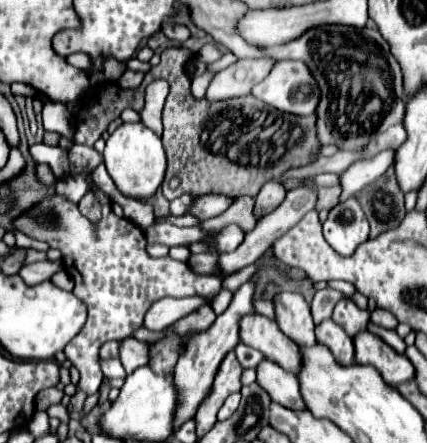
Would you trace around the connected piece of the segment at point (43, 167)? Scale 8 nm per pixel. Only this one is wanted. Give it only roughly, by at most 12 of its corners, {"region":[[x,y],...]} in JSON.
{"region":[[47,163],[35,165],[37,181],[51,187],[57,183]]}

